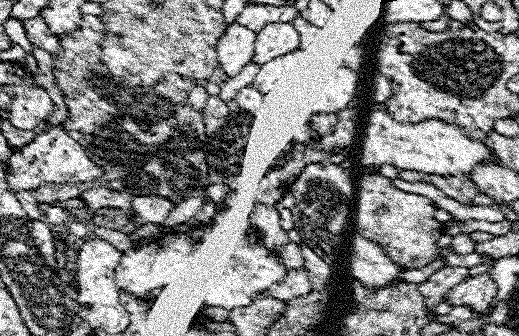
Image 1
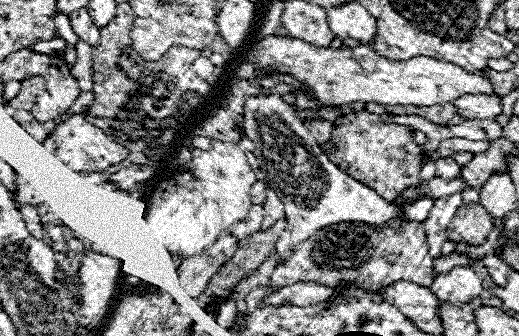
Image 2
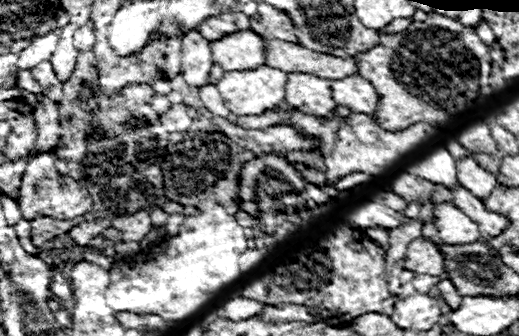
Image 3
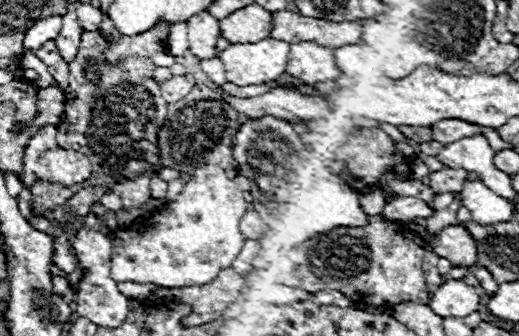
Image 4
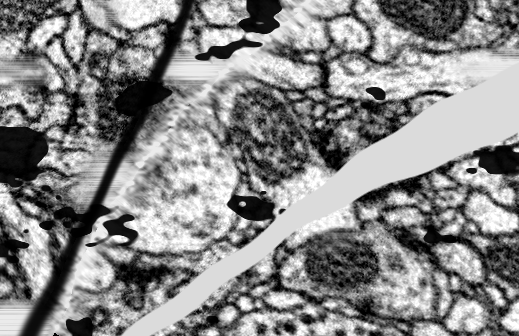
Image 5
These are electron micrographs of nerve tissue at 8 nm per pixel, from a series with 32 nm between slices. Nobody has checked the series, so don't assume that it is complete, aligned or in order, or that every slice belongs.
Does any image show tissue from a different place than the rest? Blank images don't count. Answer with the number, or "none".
none

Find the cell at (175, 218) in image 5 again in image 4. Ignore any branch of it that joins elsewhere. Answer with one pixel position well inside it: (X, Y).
(183, 244)

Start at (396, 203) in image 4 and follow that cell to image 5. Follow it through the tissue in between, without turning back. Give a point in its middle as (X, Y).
(402, 217)

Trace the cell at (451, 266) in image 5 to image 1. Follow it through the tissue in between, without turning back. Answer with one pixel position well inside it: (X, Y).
(476, 291)

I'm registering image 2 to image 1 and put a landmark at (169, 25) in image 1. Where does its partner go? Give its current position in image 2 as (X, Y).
(172, 0)

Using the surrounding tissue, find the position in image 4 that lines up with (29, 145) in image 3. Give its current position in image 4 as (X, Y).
(34, 122)

